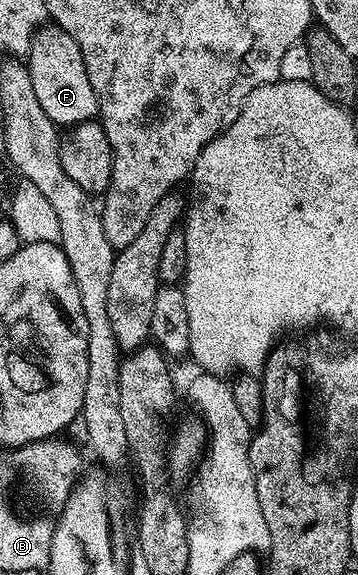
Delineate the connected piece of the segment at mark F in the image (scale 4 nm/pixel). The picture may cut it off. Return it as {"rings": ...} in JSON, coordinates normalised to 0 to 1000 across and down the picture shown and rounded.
{"rings":[[[162,45],[112,49],[70,99],[70,117],[117,190],[156,219],[207,219],[274,203],[277,172],[260,157],[260,143],[249,143],[249,122],[237,118],[226,80],[215,80],[190,56]]]}

